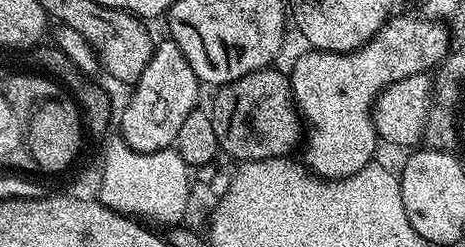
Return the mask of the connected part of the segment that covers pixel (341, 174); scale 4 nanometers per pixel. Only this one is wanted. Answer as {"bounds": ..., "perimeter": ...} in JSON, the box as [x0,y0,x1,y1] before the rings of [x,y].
{"bounds":[288,17,447,179],"perimeter":[[[391,17],[373,38],[354,51],[306,49],[306,52],[295,61],[294,68],[288,71],[290,88],[294,94],[294,106],[304,120],[305,130],[306,127],[310,130],[304,135],[307,163],[305,166],[318,178],[347,179],[368,166],[375,158],[374,150],[380,147],[378,130],[374,128],[374,102],[378,100],[378,94],[396,81],[437,68],[447,56],[446,31],[442,28],[445,26],[441,22],[426,19]]]}

